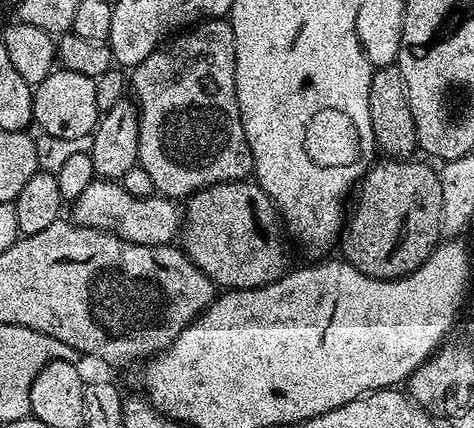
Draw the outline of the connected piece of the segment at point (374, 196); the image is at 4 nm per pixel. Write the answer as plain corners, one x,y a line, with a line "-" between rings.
383,158
380,159
380,164
375,164
363,176
363,181
360,182
359,188
357,184
357,196
359,192
359,201
355,204
355,209
350,209
349,215
346,217
345,223
342,225
343,231
343,252
342,259
351,263
354,268
361,270
361,274
365,274
369,278
377,278
378,280
396,280
402,276
408,276
413,270
421,267
431,253
435,251
441,240
443,230
443,219
441,218
441,182
439,181
439,173
433,167
430,168
427,164
422,164
416,158

